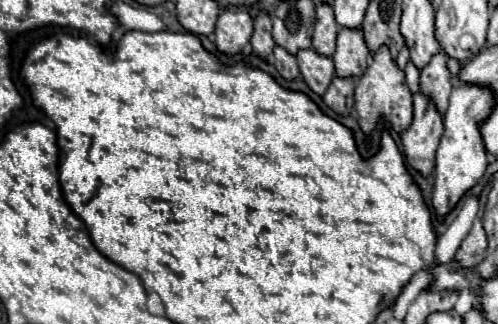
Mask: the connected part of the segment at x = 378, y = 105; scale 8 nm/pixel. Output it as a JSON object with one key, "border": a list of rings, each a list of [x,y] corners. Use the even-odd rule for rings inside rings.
{"border":[[[379,48],[365,74],[357,80],[355,86],[355,112],[361,124],[361,130],[367,134],[375,128],[375,124],[383,118],[385,122],[391,124],[393,130],[403,132],[409,128],[413,120],[413,100],[411,100],[411,90],[405,84],[405,72],[395,64],[395,60],[389,54],[389,48]]]}

